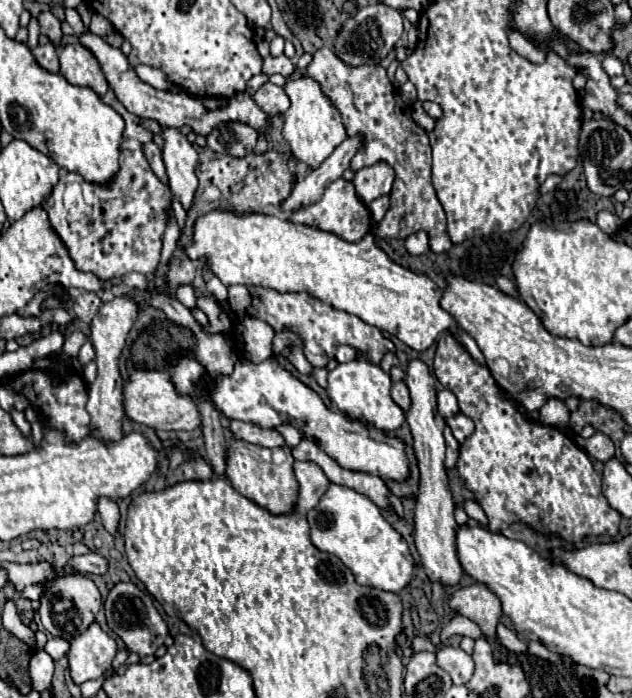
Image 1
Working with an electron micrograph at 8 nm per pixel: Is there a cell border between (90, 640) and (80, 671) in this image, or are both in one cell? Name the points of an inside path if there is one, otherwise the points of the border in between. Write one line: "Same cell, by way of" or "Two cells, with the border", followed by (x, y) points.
Same cell, by way of (81, 652)

